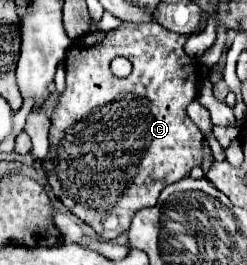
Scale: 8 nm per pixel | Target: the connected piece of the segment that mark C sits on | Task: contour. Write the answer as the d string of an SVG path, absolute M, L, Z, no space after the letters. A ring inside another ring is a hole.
M121 21L117 29L95 31L75 39L67 51L66 87L51 117L49 157L43 169L55 197L105 241L125 233L133 215L143 207L153 207L167 185L187 177L193 167L203 165L205 139L185 111L195 101L201 83L201 63L183 51L187 39L189 35L177 35L157 21ZM117 55L133 63L127 79L117 79L109 71L109 63Z

